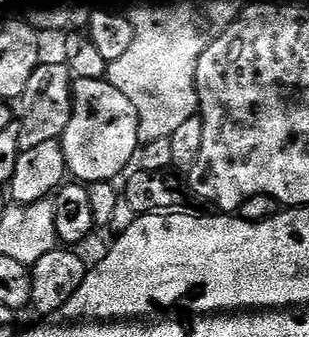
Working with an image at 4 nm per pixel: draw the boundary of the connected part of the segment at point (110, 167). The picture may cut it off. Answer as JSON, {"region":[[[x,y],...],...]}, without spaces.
{"region":[[[79,79],[74,83],[74,107],[70,110],[70,120],[66,122],[60,142],[66,170],[75,180],[87,185],[109,183],[117,180],[117,175],[121,176],[135,162],[140,146],[138,114],[132,101],[106,79]]]}

